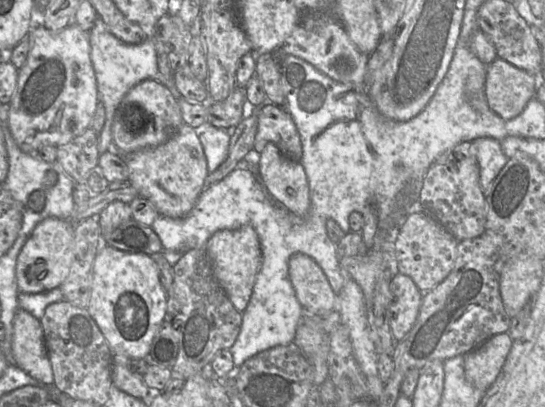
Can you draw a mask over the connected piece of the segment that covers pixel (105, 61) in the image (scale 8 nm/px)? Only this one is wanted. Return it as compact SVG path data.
M98 16L93 28L89 32L91 47L91 62L97 80L99 101L105 108L105 123L99 135L98 150L102 154L113 149L112 125L116 109L123 97L135 85L147 79L154 79L165 84L173 96L177 98L178 90L173 78L165 78L158 69L157 52L158 43L147 38L140 44L126 44L116 38Z

